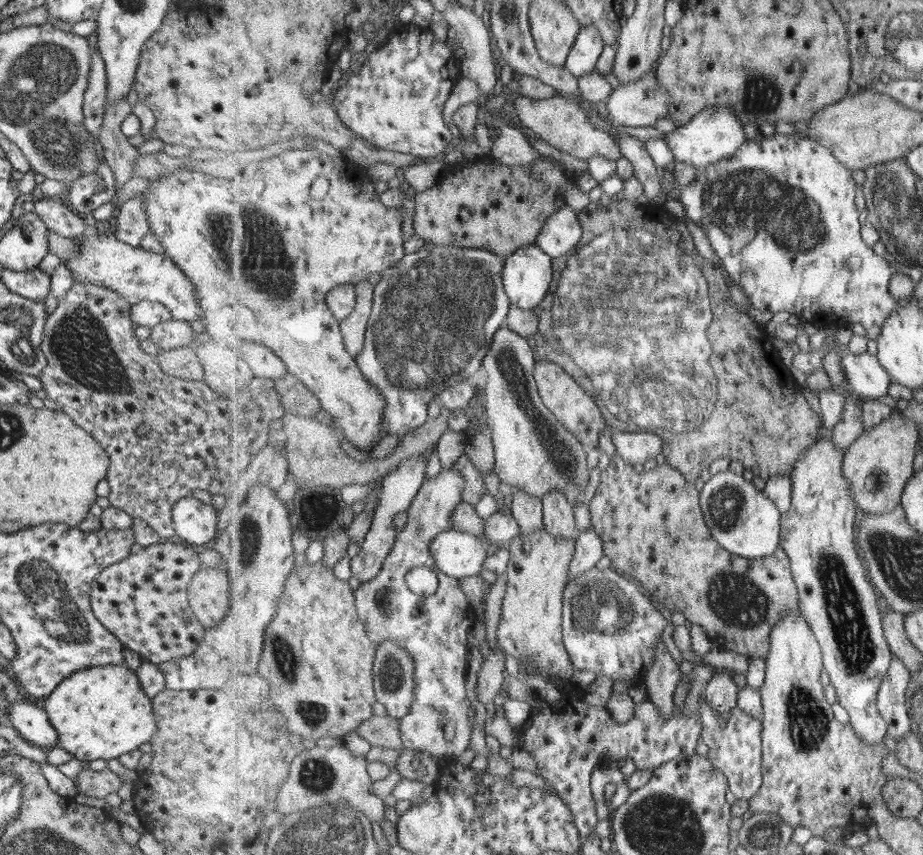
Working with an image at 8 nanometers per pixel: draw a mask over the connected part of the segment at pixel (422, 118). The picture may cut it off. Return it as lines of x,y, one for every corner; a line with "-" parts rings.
403,23
392,30
385,43
371,53
356,75
348,76
334,92
332,104
348,127
371,144
385,150
411,154
419,161
442,158
445,148
453,142
453,134
445,124
443,110
451,96
453,86
465,77
459,60
453,56
445,42
437,40
429,27

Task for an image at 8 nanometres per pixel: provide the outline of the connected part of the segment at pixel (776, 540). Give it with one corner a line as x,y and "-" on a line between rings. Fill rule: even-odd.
731,474
712,475
700,491
704,519
724,549
743,558
763,558
780,547
782,512
775,501
764,491
755,488
751,481

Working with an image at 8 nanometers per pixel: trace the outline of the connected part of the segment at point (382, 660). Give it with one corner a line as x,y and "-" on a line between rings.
385,641
378,647
374,664
374,687
378,702
387,708
393,718
403,718
410,713
415,700
415,659
412,652
399,641

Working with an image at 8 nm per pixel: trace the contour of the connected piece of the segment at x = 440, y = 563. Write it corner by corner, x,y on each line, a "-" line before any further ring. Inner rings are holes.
449,530
430,544
436,565
453,578
479,575
487,557
487,544
473,534

